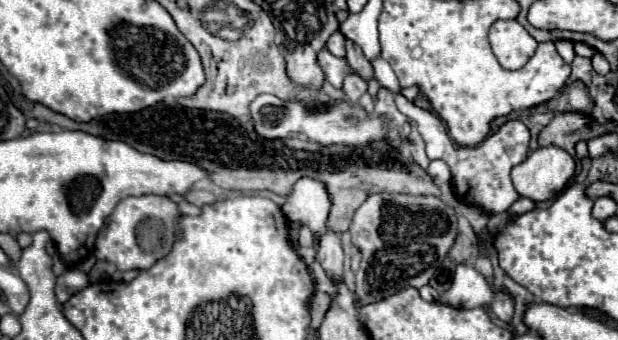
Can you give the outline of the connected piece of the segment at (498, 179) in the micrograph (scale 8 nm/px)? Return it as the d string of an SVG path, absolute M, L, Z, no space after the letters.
M394 93L394 101L396 101L396 107L400 109L400 113L404 113L408 119L414 119L418 133L422 135L422 139L426 143L428 159L430 161L442 159L450 167L452 189L460 203L480 207L484 213L494 215L494 213L508 211L520 199L518 191L514 189L510 171L512 171L512 167L516 167L518 163L522 163L528 157L530 131L522 121L512 119L512 121L502 123L496 133L488 135L476 147L460 147L450 139L444 121L436 113L432 113L424 107L418 107L412 99L406 99L402 93Z

